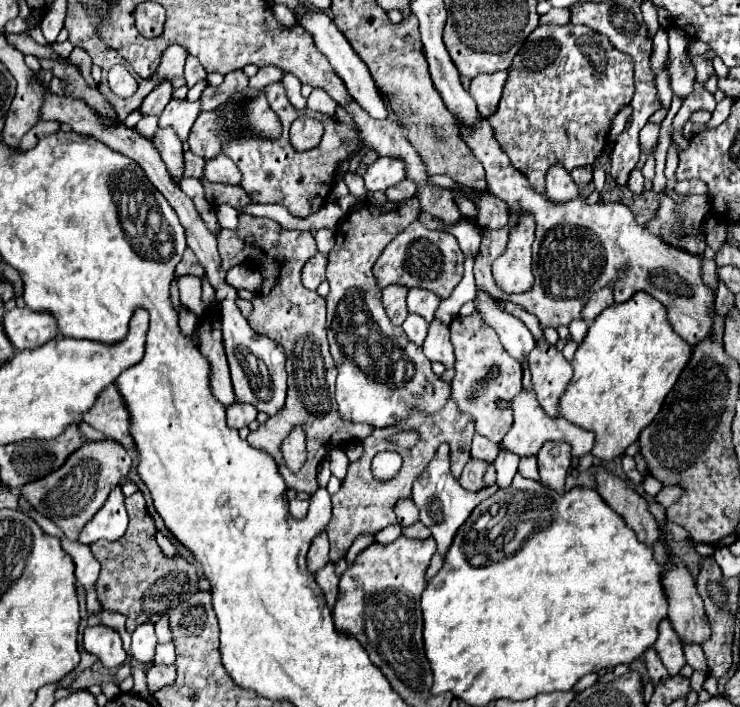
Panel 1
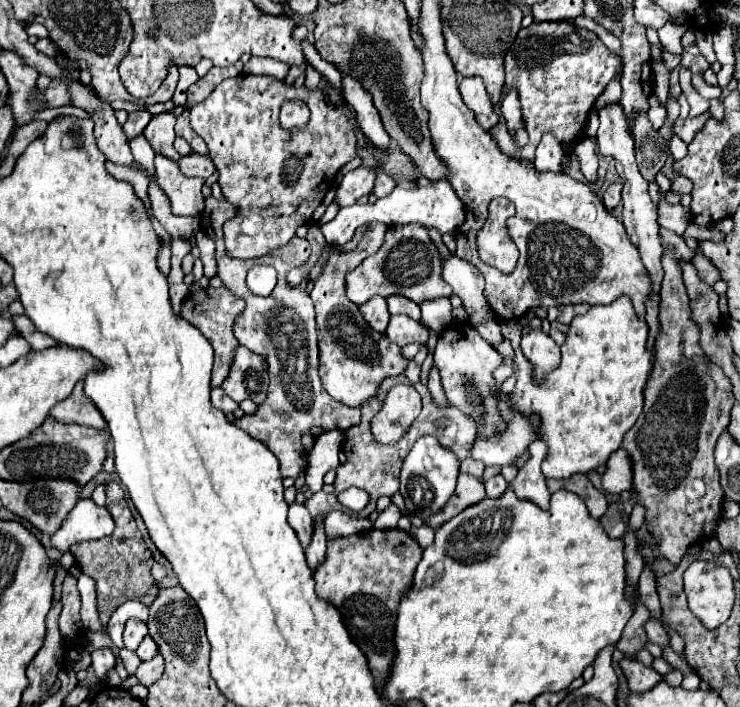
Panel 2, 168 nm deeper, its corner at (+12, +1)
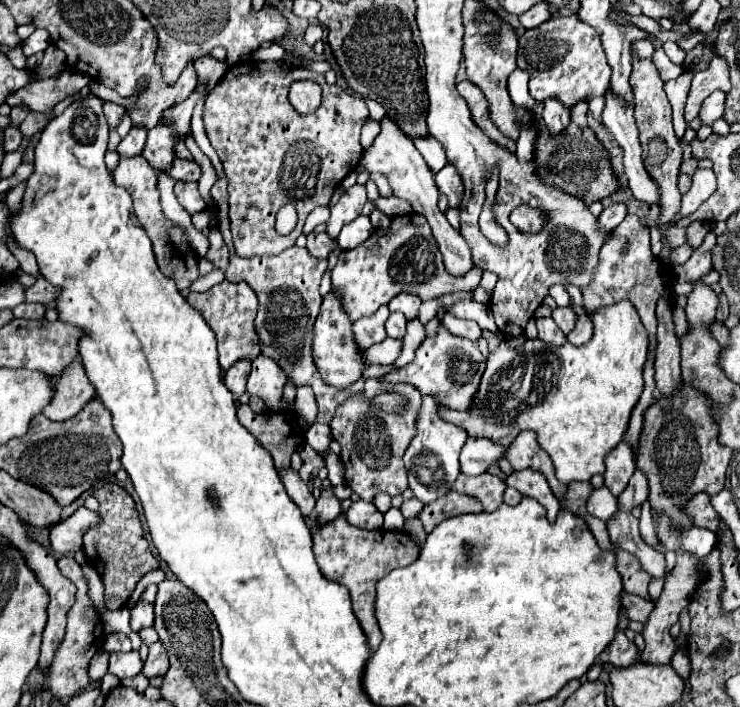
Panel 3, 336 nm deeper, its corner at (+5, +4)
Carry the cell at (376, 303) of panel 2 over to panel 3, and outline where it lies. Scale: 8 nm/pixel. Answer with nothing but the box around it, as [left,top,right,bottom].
[353,306,389,350]

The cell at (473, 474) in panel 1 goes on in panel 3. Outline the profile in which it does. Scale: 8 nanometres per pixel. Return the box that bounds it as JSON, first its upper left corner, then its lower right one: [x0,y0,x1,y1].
[419,492,483,532]

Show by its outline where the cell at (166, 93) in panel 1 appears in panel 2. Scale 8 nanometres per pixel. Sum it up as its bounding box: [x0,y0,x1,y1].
[122,109,152,139]

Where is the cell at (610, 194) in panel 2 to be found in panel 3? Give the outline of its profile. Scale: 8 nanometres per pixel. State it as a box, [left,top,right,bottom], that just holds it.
[599,204,625,232]

